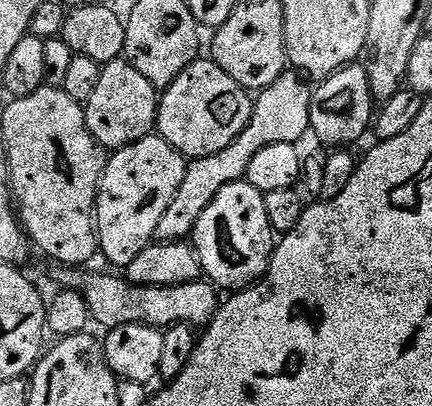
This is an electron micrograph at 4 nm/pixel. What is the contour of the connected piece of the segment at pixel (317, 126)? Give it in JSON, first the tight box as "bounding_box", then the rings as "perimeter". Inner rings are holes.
{"bounding_box":[310,62,376,149],"perimeter":[[[361,62],[351,63],[350,66],[332,73],[313,88],[310,97],[310,131],[320,142],[327,143],[327,148],[342,149],[347,145],[354,145],[350,143],[356,142],[365,131],[367,134],[371,130],[375,114],[376,101],[368,85],[368,73]]]}

